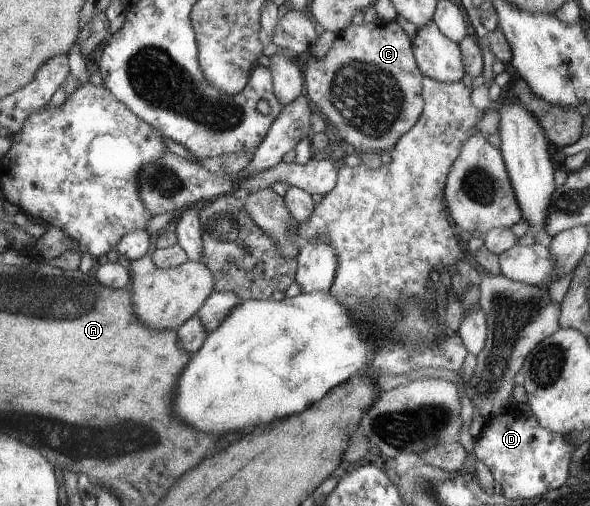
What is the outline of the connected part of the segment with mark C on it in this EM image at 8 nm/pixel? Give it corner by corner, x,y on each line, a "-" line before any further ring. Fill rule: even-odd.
395,21
381,22
381,23
366,23
362,25
349,24
345,29
342,29
329,48
329,51
322,57
316,58
315,56
309,56
306,59
306,63
302,65
303,77
305,84
305,95
310,99
310,103
313,105
315,111
320,114
324,119
327,119
328,123
332,124
338,129
338,138
340,141
346,141
353,145
355,149
359,149
362,152
392,152
393,147
400,141
400,138
408,133
413,126
416,125
417,120
421,117
424,111
424,96
423,96
423,73
420,70
418,63
416,62
416,56
414,55
412,41
410,37
403,31
403,28

